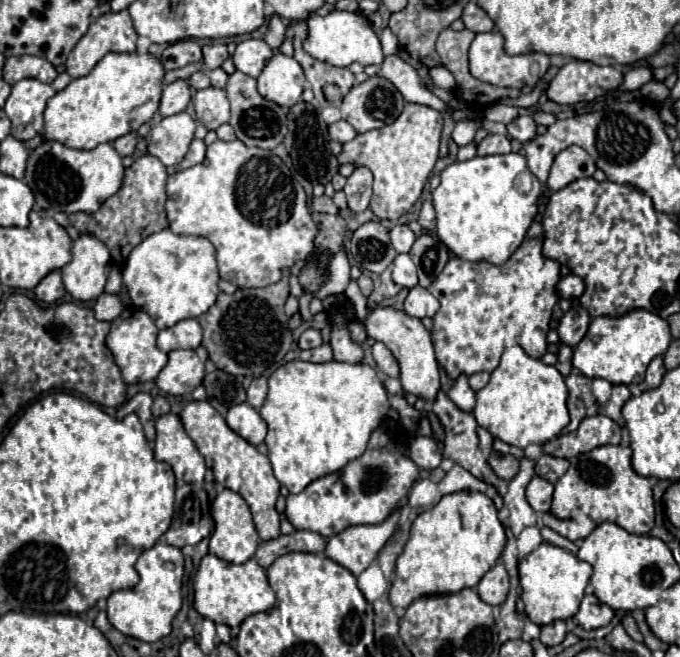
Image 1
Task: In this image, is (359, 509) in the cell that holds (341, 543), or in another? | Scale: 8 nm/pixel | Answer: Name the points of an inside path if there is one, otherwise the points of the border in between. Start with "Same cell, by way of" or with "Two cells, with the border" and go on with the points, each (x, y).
Two cells, with the border (327, 539), (343, 532), (350, 526), (382, 524), (396, 510), (400, 510)

